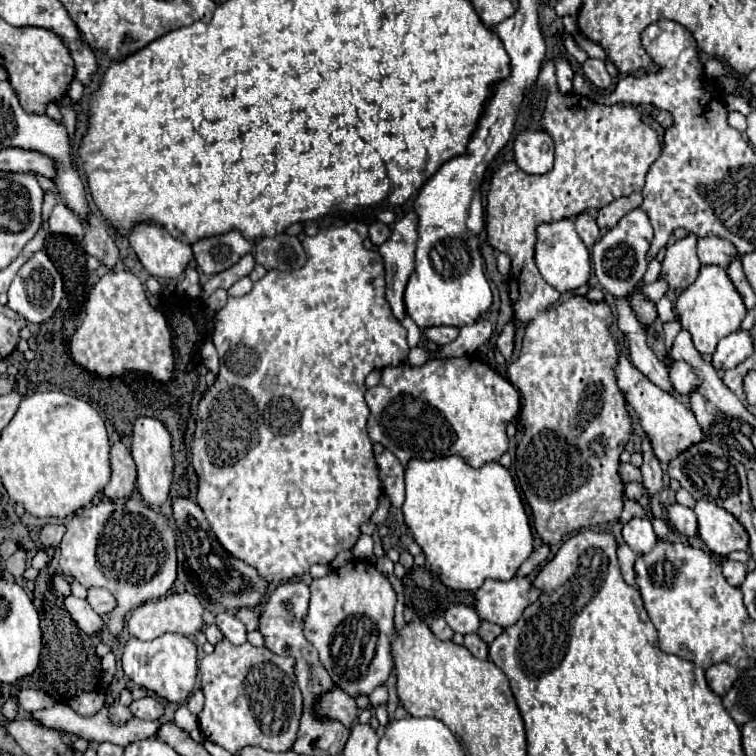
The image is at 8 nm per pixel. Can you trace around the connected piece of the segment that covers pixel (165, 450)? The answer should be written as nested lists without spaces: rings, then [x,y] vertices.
[[[137,418],[133,424],[131,454],[137,464],[137,488],[141,492],[141,498],[151,508],[159,508],[169,498],[169,488],[171,488],[171,478],[173,478],[171,436],[165,424],[157,418]]]

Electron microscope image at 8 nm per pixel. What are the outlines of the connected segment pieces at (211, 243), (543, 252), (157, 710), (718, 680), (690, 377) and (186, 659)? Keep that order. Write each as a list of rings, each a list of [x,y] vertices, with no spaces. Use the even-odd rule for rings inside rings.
[[[231,230],[219,236],[197,240],[193,246],[197,268],[213,276],[237,264],[245,254],[253,250],[253,242],[245,240],[239,230]]]
[[[559,220],[553,224],[543,224],[537,228],[537,246],[535,246],[537,268],[547,284],[551,284],[557,292],[571,292],[583,284],[587,284],[591,274],[591,254],[583,240],[575,232],[573,220]]]
[[[151,696],[141,698],[141,700],[133,700],[133,704],[129,708],[131,708],[135,718],[143,718],[143,720],[159,720],[165,712],[161,700],[151,698]]]
[[[719,662],[707,668],[707,684],[719,696],[725,696],[725,692],[729,692],[735,680],[737,680],[737,668],[727,662]]]
[[[679,360],[679,362],[671,364],[669,378],[671,378],[675,390],[683,396],[689,396],[691,392],[699,390],[699,386],[701,386],[701,378],[693,370],[693,366],[689,366],[685,360]]]
[[[163,634],[151,642],[129,638],[121,656],[123,672],[139,686],[155,692],[167,702],[185,702],[195,688],[197,676],[197,648],[195,642],[181,634]]]

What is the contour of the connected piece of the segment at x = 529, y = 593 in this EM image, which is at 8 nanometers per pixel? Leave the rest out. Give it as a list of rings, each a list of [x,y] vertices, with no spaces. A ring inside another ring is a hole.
[[[517,576],[509,582],[485,580],[485,584],[475,592],[475,610],[481,620],[499,624],[503,628],[515,624],[523,610],[541,596],[541,590],[533,586],[529,576]]]

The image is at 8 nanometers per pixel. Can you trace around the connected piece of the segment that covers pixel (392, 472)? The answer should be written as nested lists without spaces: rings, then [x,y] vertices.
[[[389,450],[377,456],[377,464],[379,464],[379,474],[383,480],[385,494],[391,500],[391,504],[399,508],[405,500],[405,470]]]

